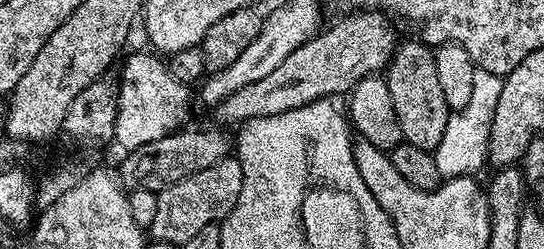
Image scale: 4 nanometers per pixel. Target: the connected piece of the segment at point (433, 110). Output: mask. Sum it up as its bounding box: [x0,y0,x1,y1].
[384,38,451,153]

